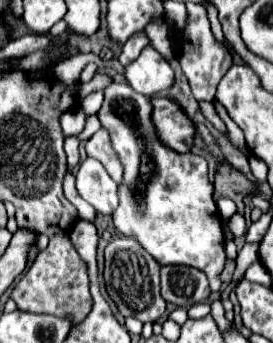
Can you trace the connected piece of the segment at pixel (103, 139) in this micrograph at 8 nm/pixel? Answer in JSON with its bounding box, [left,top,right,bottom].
[85,128,123,184]

